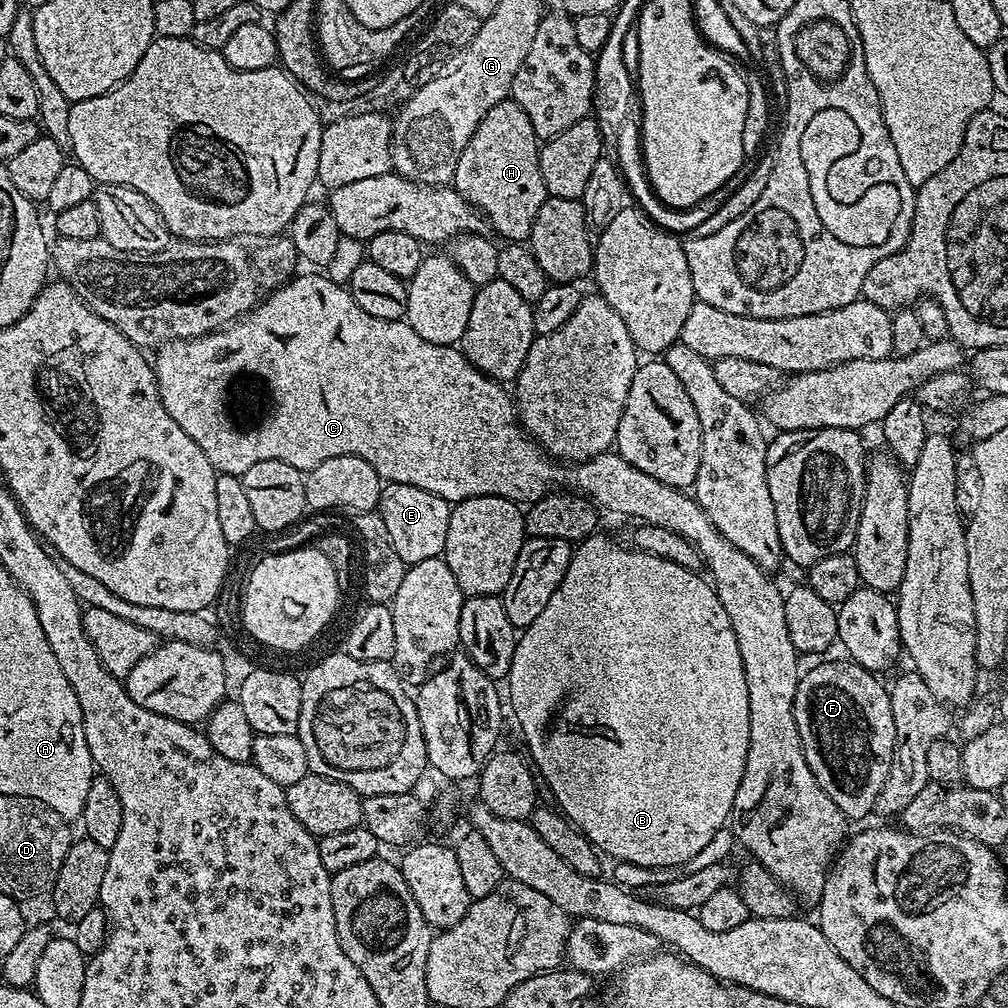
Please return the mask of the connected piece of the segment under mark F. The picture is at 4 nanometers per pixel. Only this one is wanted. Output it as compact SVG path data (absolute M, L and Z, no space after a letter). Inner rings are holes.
M841 658L833 664L820 664L796 681L794 698L794 722L796 739L804 751L804 766L818 778L818 786L834 802L838 810L849 821L860 820L863 816L873 815L876 800L886 786L892 769L892 759L896 749L894 713L890 710L889 689L879 684L877 677L862 666Z

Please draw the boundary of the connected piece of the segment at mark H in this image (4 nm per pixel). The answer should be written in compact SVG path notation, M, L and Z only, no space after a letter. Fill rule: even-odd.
M503 100L489 110L482 122L478 122L478 130L474 130L470 142L466 142L466 150L462 150L462 158L458 158L458 170L452 184L456 192L484 217L490 228L504 236L500 238L508 242L524 242L531 237L534 218L538 218L538 210L542 210L549 194L542 182L540 149L534 126L530 126L526 110L522 110L522 106L518 106L515 100Z

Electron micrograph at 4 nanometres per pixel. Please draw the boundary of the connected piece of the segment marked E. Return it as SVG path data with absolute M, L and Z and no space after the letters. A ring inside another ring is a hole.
M388 482L381 487L378 511L382 522L386 522L390 542L394 542L394 550L404 564L411 566L418 562L426 562L426 558L443 557L446 530L450 530L450 514L452 513L452 505L443 496L430 494L430 490L422 490L418 486L406 486L403 482Z

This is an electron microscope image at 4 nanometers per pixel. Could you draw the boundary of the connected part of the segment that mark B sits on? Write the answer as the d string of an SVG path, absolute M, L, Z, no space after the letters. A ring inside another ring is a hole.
M600 535L587 536L575 545L566 578L562 578L558 590L554 590L550 602L546 602L542 614L538 614L532 625L519 633L514 662L510 662L506 677L506 696L512 699L510 712L516 715L516 724L528 747L527 755L539 779L548 783L556 799L555 807L597 850L605 857L613 856L624 864L637 864L640 868L686 866L690 858L694 858L694 854L698 854L698 850L702 850L702 846L706 846L706 842L710 842L710 838L729 823L734 794L740 792L742 774L748 761L750 698L738 638L734 638L732 623L715 587L707 579L704 581L700 572L691 572L674 562L637 552L623 543L615 544L610 537Z

